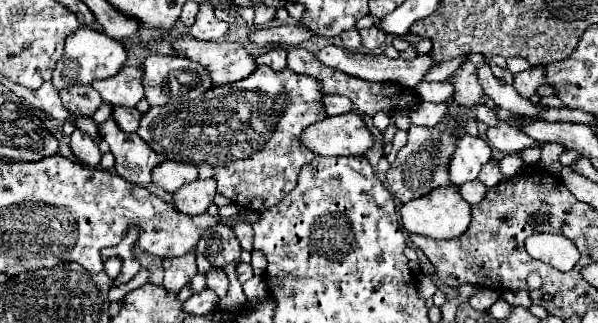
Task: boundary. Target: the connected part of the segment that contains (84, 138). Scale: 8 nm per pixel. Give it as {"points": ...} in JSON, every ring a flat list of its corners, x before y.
{"points":[[76,128,70,138,72,138,72,140,70,140,70,148,72,148,74,156,76,156,80,162,84,162,84,164,88,164,88,166,98,166,98,164,100,164,98,144,96,144,86,132,82,132,80,128]]}

